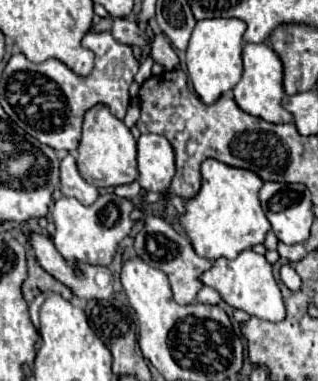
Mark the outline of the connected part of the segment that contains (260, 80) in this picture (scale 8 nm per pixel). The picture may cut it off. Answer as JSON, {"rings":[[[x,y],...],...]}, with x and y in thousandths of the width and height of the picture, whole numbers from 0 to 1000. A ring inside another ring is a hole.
{"rings":[[[774,113],[761,155],[767,155],[767,197],[755,218],[736,228],[736,265],[748,270],[748,281],[843,323],[912,323],[918,302],[887,281],[893,181],[874,139],[843,113]]]}

